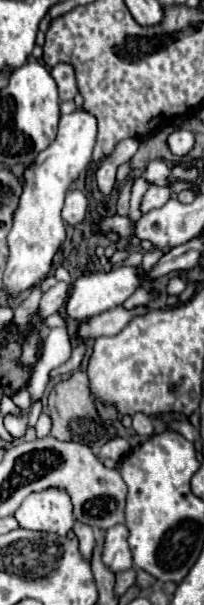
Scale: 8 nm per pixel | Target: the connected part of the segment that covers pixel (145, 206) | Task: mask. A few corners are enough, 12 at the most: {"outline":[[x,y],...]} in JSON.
{"outline":[[150,186],[140,202],[146,214],[170,200],[166,186]]}

